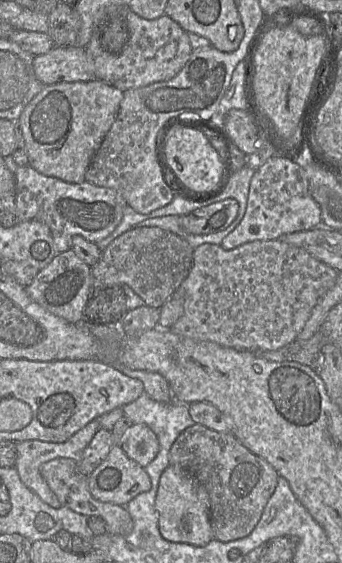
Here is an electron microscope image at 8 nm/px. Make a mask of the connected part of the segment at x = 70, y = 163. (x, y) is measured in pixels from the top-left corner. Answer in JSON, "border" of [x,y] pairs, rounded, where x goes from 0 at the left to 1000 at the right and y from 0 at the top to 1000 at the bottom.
{"border":[[[295,142],[132,153],[47,215],[73,252],[82,293],[199,325],[246,323],[254,298],[336,215],[360,169],[360,162]]]}

